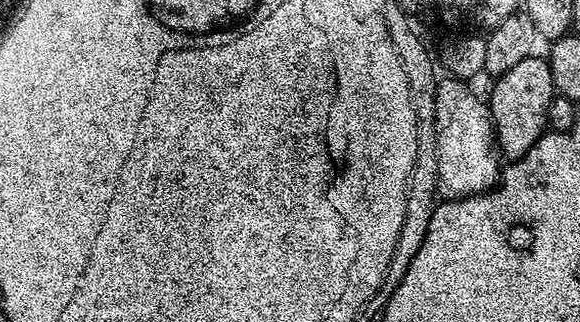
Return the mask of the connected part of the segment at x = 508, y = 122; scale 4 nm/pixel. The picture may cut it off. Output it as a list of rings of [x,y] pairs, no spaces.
[[[524,58],[524,62],[516,62],[512,70],[508,70],[504,75],[497,77],[493,81],[494,89],[488,97],[490,108],[490,118],[494,125],[494,138],[496,148],[507,161],[519,160],[536,142],[542,137],[542,133],[547,131],[549,122],[549,104],[556,95],[554,83],[552,82],[552,70],[550,69],[549,59],[546,58]]]

